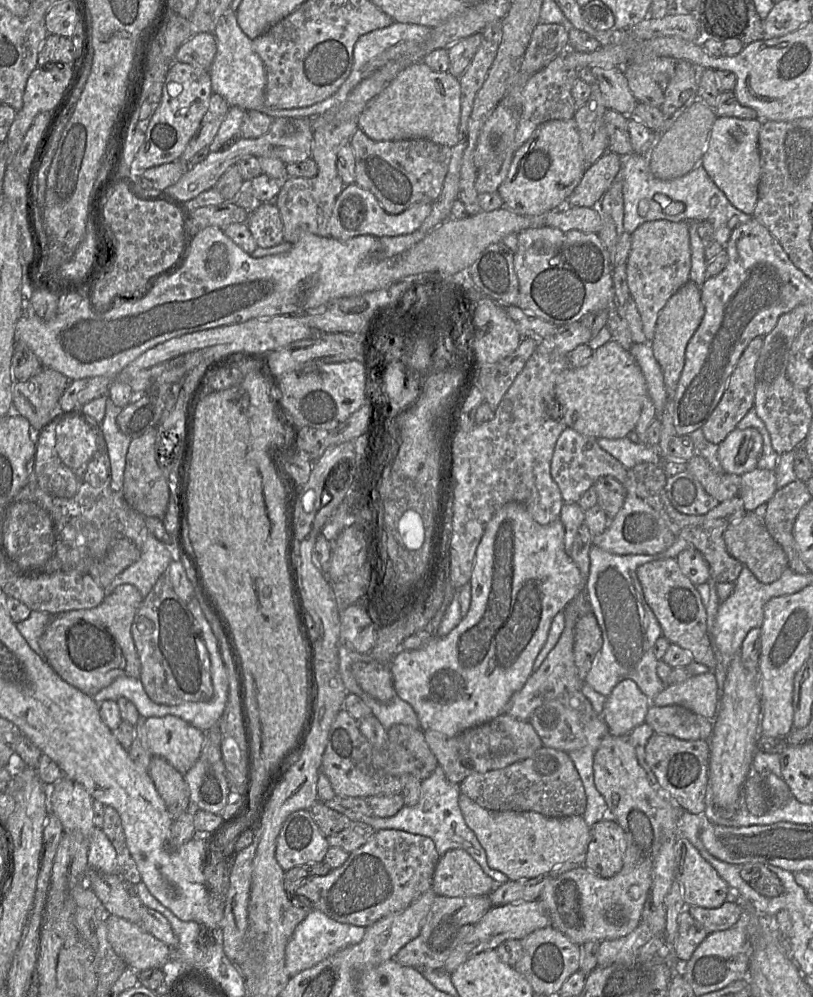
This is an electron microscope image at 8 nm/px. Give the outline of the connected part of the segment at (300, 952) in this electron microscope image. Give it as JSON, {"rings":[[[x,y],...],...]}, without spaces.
{"rings":[[[311,910],[306,918],[296,927],[285,950],[285,969],[290,977],[317,965],[322,960],[361,942],[366,932],[365,927],[336,922],[319,910]]]}

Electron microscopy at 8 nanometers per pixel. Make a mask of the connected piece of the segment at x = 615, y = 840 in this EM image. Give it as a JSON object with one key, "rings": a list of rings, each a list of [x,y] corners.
{"rings":[[[608,815],[590,827],[590,840],[583,866],[600,877],[610,878],[622,869],[626,850],[625,832]]]}

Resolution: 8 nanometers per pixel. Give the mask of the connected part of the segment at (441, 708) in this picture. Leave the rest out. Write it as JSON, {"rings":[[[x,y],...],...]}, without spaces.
{"rings":[[[515,501],[507,502],[495,512],[486,526],[476,550],[474,567],[469,582],[471,587],[471,604],[467,614],[446,636],[436,636],[419,649],[401,652],[390,664],[396,694],[413,708],[419,719],[421,730],[432,730],[448,736],[454,736],[464,730],[491,721],[505,712],[506,706],[512,696],[522,689],[527,679],[534,672],[534,661],[547,640],[552,620],[584,589],[584,579],[577,565],[565,551],[564,537],[565,529],[559,518],[548,525],[540,525],[532,518],[521,503]]]}

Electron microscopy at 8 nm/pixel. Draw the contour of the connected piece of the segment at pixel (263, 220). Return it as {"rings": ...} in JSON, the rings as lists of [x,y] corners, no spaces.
{"rings":[[[273,202],[259,203],[249,210],[246,224],[259,247],[269,248],[284,241],[283,222]]]}

